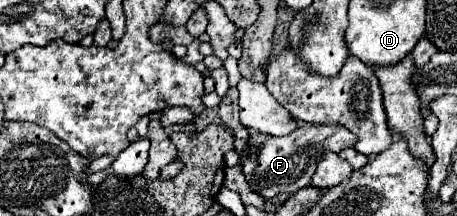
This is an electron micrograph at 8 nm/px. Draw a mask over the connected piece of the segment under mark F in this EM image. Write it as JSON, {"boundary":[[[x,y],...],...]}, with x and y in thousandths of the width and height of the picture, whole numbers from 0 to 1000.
{"boundary":[[[665,579],[626,634],[586,634],[565,708],[565,773],[556,782],[556,884],[578,921],[595,921],[617,884],[648,894],[652,875],[678,856],[691,755],[709,727],[705,708],[744,708],[748,690],[775,671],[779,634],[770,606],[753,597],[753,579]]]}

